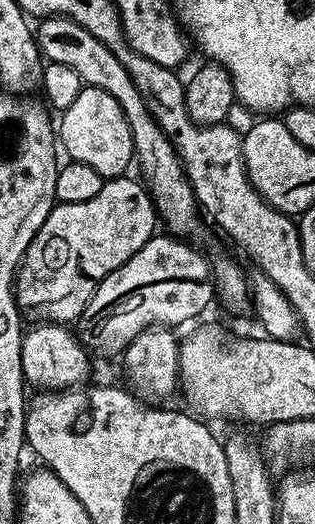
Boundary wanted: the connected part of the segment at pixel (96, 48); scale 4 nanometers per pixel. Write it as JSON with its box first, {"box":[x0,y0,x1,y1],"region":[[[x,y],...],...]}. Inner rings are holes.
{"box":[34,17,200,238],"region":[[[44,17],[39,20],[39,23],[40,28],[37,26],[34,34],[41,56],[49,63],[70,65],[70,69],[78,73],[78,77],[85,85],[104,89],[122,106],[132,133],[133,154],[138,167],[140,163],[143,173],[141,176],[149,190],[149,195],[152,196],[163,226],[165,223],[168,226],[165,228],[179,238],[192,237],[188,235],[196,234],[200,227],[196,195],[185,177],[184,167],[172,143],[146,108],[146,103],[138,92],[137,86],[134,85],[134,81],[130,79],[125,66],[114,57],[106,45],[102,45],[102,41],[98,41],[98,37],[82,29],[82,25],[78,25],[74,20],[63,17]]]}

